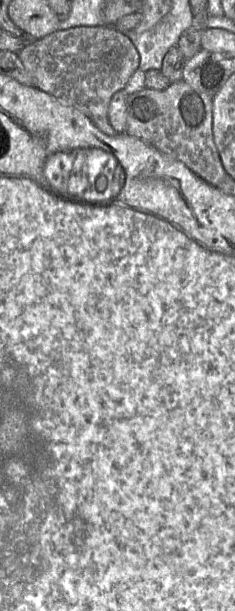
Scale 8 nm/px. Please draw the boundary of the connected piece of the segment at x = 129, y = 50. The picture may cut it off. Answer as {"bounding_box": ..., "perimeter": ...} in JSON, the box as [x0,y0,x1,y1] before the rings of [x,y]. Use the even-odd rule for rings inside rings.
{"bounding_box":[17,26,140,136],"perimeter":[[[82,26],[58,30],[42,39],[30,40],[17,54],[31,74],[36,88],[81,111],[102,133],[108,136],[119,134],[109,122],[108,107],[112,96],[126,86],[140,64],[139,52],[126,34],[114,26]]]}

